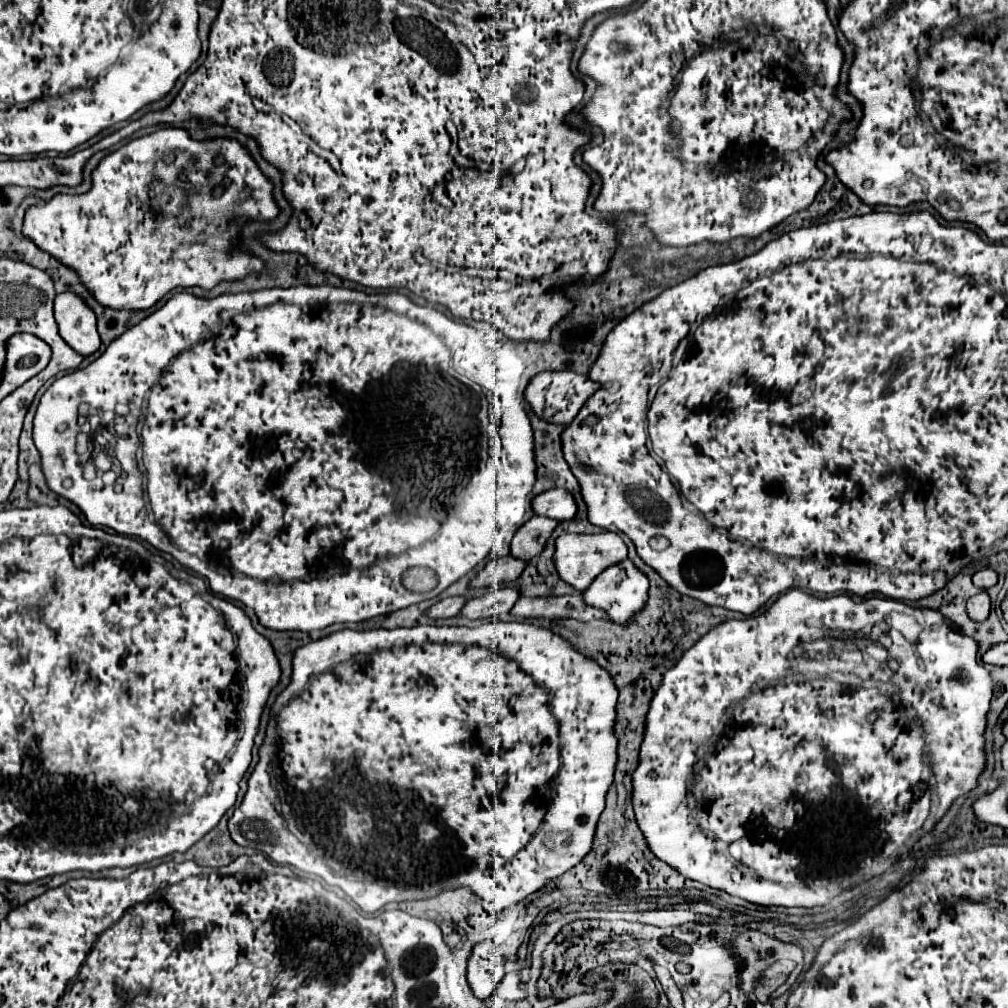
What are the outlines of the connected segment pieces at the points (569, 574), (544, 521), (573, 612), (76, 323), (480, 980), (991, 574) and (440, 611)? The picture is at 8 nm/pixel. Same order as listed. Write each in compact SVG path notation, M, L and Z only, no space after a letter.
M563 533L555 539L555 569L559 573L559 577L569 583L571 587L575 587L577 591L585 591L591 581L607 567L623 561L627 557L627 547L621 541L621 537L617 533L597 533L597 535L573 535L573 533Z
M539 515L531 517L527 523L523 523L523 527L517 529L517 533L511 541L511 555L521 561L533 559L535 555L539 555L543 551L545 541L555 527L557 527L557 523L553 519L539 517Z
M565 595L565 597L519 597L513 605L511 615L515 617L547 617L547 619L577 619L577 621L591 621L603 619L605 613L597 607L583 603L581 595Z
M75 293L57 295L53 303L53 313L59 325L59 335L79 355L89 357L101 347L95 327L95 313L79 297L75 297Z
M481 941L467 959L467 979L477 999L485 1001L503 979L503 955L491 941Z
M981 569L973 575L973 585L979 589L989 589L997 583L997 573L993 569Z
M449 597L449 599L441 599L435 605L431 605L425 611L425 617L429 619L445 619L445 617L455 617L459 615L461 607L465 605L465 597Z

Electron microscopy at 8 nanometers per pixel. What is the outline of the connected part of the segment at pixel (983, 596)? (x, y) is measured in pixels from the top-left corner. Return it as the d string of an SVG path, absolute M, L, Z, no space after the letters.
M985 591L973 595L967 601L967 613L973 621L985 621L989 617L989 609L991 609L991 599Z

